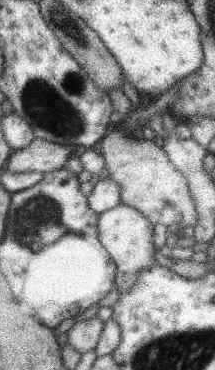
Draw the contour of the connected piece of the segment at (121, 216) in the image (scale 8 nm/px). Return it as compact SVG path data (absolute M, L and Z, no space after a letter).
M125 204L104 211L98 217L98 238L101 239L103 247L116 265L115 283L121 295L129 294L129 290L133 288L144 269L157 265L155 254L159 249L153 244L153 228L154 223L151 223L140 211Z

